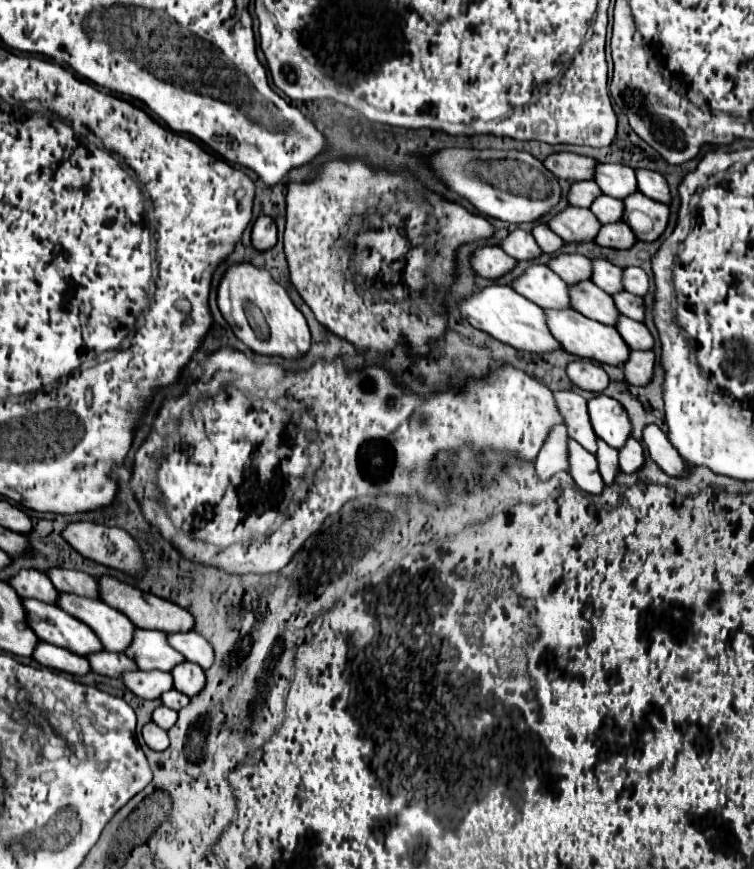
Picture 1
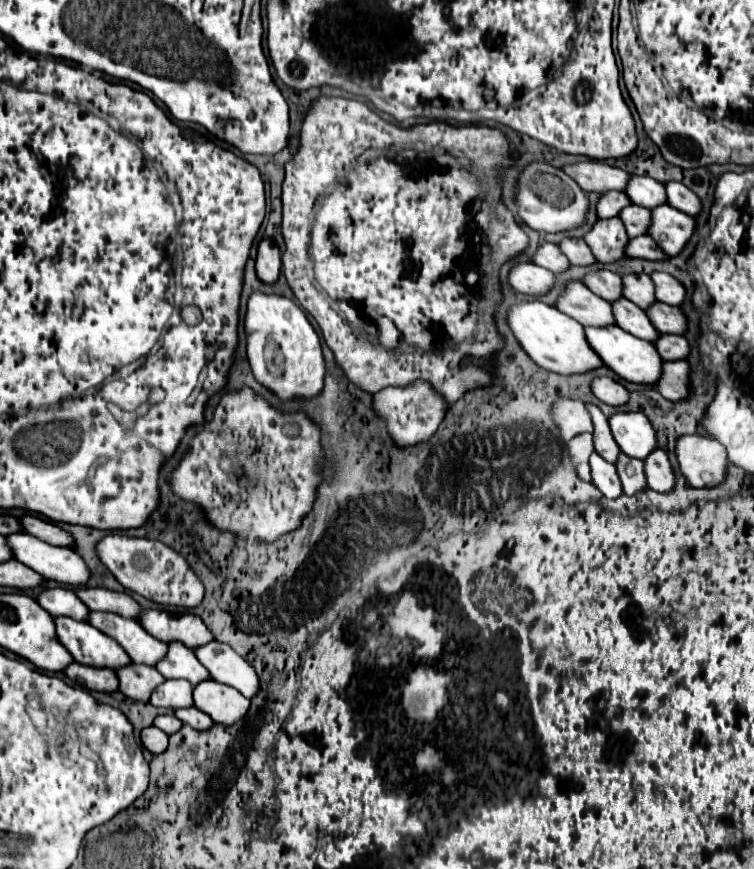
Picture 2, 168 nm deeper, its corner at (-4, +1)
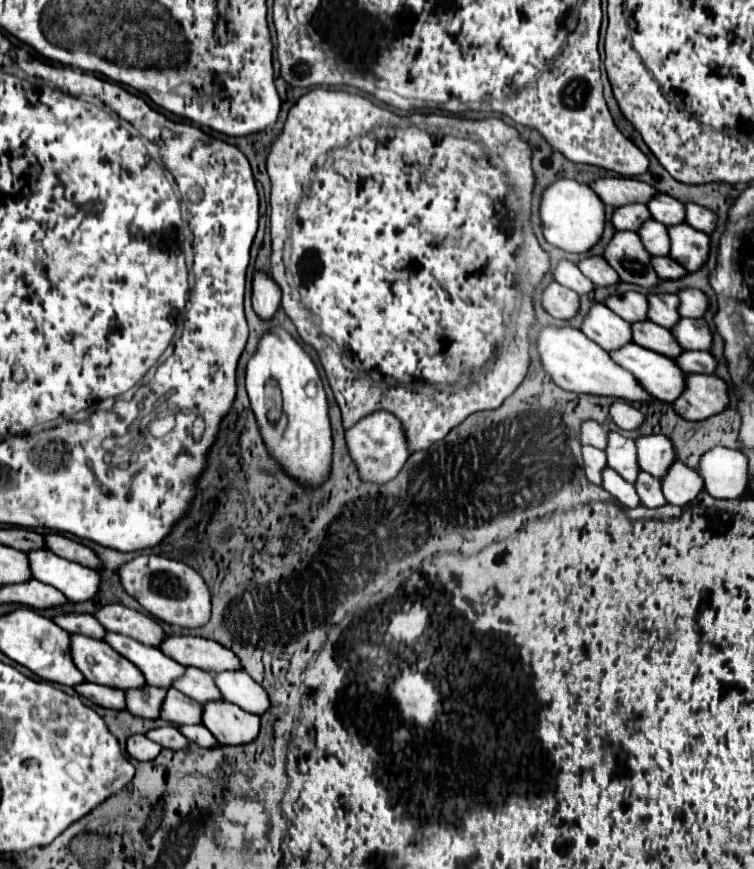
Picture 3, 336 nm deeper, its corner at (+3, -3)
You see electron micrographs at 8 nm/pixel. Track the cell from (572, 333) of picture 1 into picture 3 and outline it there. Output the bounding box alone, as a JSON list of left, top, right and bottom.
[611,344,685,402]

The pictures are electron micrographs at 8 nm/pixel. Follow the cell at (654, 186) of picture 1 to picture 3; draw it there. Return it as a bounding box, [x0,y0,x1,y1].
[685,204,717,234]

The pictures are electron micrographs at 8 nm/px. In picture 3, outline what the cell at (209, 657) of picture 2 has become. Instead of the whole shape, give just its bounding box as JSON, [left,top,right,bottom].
[215,672,271,716]

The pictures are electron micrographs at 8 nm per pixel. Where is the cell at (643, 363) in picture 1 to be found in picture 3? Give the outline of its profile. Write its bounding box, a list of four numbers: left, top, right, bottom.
[673,374,729,420]

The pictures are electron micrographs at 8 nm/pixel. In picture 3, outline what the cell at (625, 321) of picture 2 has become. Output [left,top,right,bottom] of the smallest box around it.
[631,322,683,358]

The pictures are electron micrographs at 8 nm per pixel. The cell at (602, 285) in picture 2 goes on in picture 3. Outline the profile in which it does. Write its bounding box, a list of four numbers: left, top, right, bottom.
[605,292,649,322]

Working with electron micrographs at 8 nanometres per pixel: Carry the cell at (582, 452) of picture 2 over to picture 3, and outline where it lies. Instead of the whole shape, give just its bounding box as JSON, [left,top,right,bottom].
[583,446,607,484]

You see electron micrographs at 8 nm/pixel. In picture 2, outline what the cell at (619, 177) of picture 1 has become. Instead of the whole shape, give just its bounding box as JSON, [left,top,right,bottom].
[624,174,666,208]

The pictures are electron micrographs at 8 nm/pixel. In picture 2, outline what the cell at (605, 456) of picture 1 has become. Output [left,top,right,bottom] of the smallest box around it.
[616,452,646,496]

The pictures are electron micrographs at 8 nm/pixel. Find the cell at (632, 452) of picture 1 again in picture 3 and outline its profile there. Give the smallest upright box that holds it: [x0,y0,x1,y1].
[661,462,705,506]

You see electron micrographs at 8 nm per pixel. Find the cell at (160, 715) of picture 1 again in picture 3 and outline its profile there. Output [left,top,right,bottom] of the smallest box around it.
[147,726,189,750]

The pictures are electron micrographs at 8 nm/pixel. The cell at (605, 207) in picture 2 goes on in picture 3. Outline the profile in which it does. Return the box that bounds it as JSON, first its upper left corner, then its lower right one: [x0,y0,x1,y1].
[611,204,651,232]

